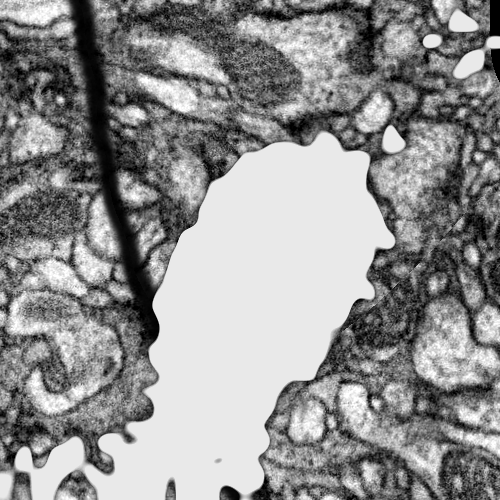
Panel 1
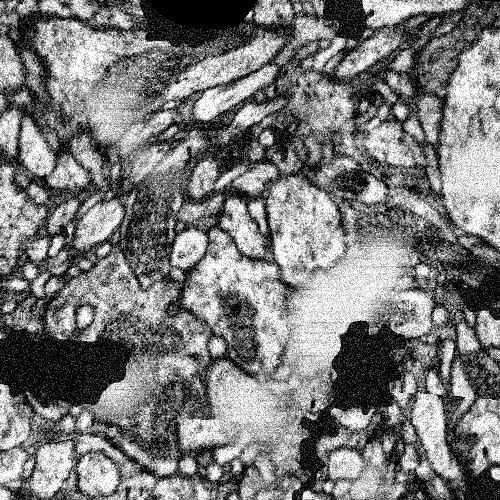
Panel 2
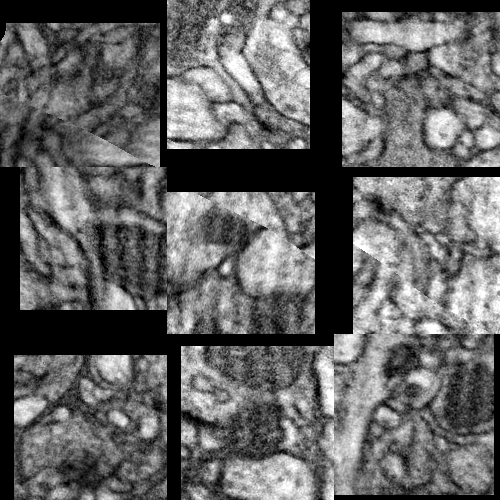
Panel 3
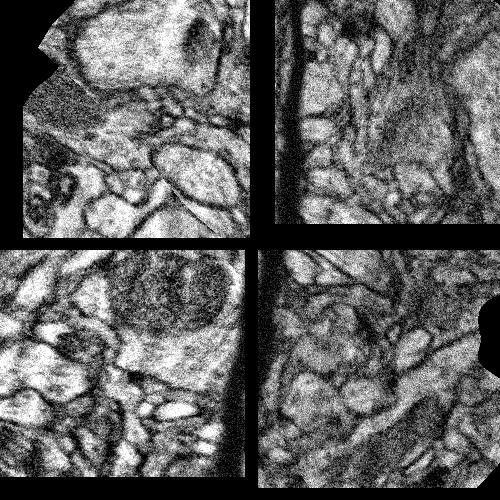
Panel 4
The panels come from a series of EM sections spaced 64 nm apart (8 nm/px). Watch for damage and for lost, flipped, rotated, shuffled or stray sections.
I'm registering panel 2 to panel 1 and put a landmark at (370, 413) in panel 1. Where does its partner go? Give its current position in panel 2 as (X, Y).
(35, 474)

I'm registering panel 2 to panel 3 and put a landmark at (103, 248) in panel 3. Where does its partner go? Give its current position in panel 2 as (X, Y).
(156, 184)

